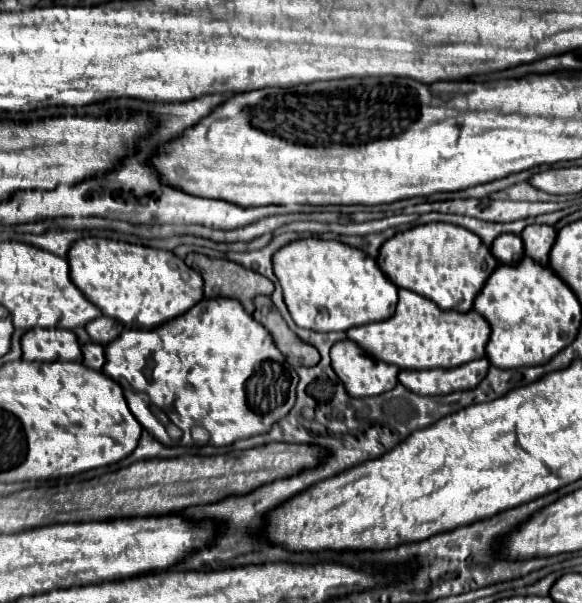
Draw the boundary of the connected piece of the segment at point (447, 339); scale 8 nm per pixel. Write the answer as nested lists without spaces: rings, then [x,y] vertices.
[[[399,289],[399,303],[389,319],[353,327],[347,331],[347,337],[373,359],[397,365],[399,369],[431,369],[459,367],[483,359],[489,331],[489,323],[475,311],[443,311],[433,301],[407,289]]]

